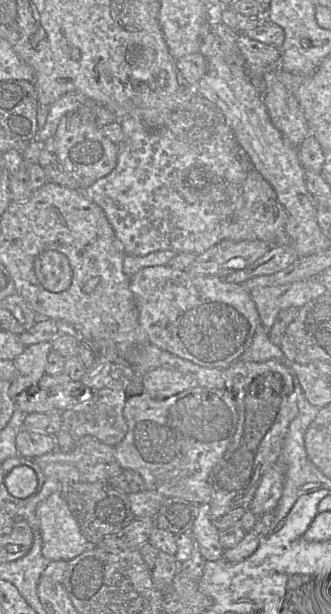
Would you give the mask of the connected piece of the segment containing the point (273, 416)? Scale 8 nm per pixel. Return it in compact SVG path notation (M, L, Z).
M277 360L265 362L235 361L223 370L225 388L234 398L238 422L234 436L220 461L208 477L211 487L210 521L220 532L240 521L254 498L255 492L267 469L278 461L290 423L298 415L297 395L294 388L295 373Z

